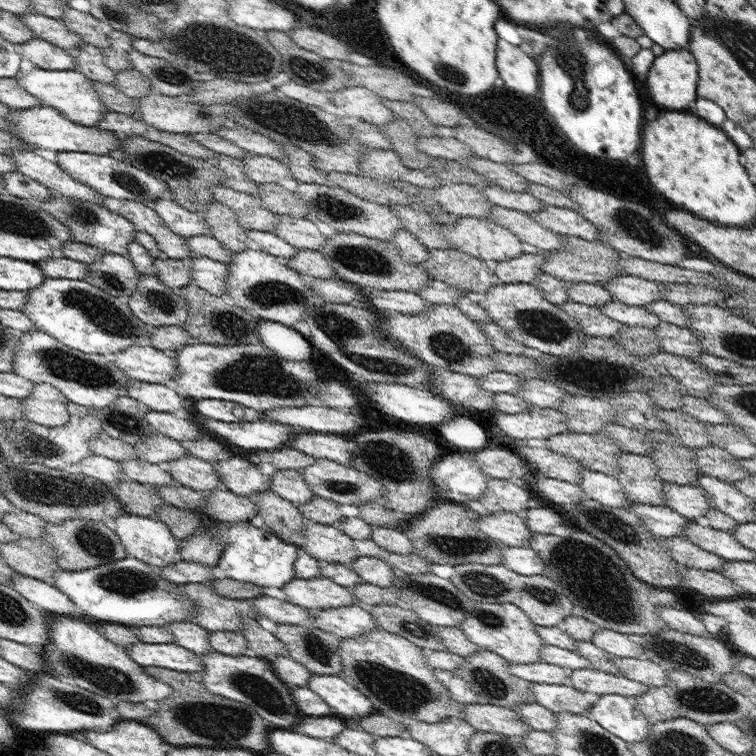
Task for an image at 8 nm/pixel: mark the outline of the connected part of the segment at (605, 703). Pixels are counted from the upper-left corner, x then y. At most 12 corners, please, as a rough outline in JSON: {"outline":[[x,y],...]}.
{"outline":[[599,695],[586,717],[623,742],[651,720],[633,696]]}

